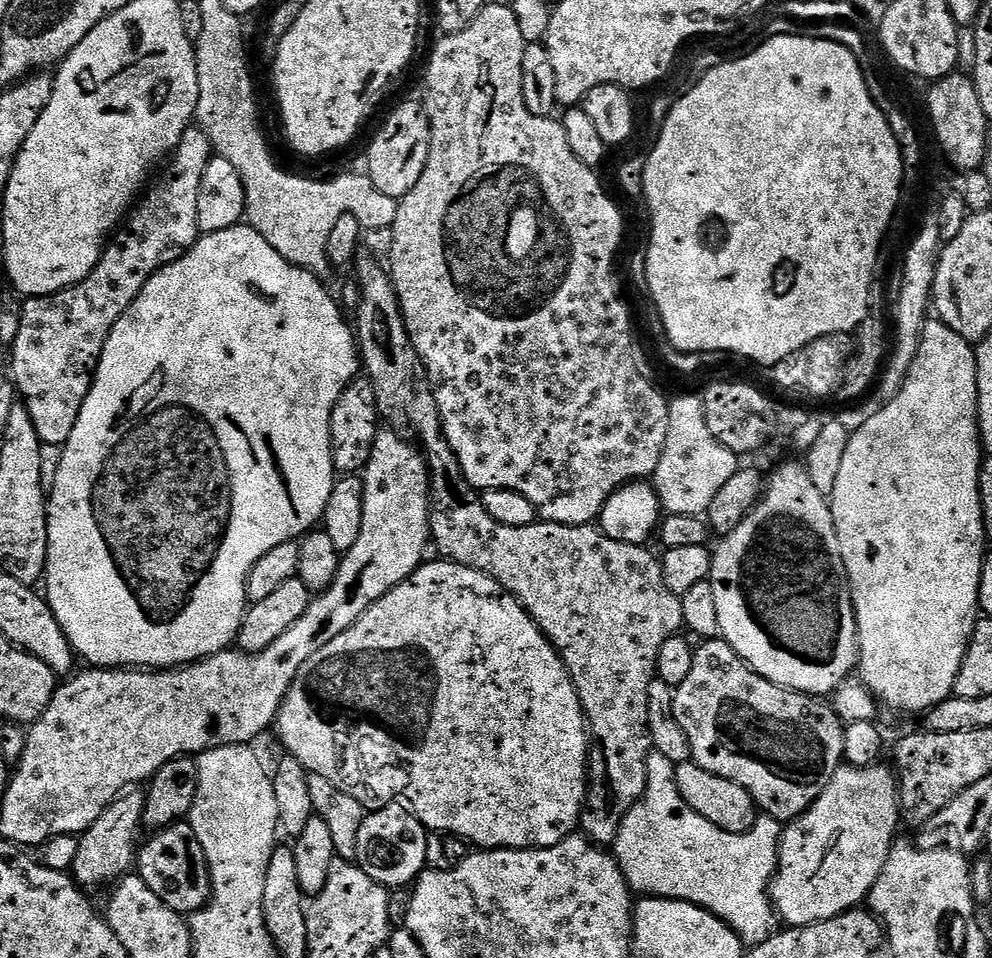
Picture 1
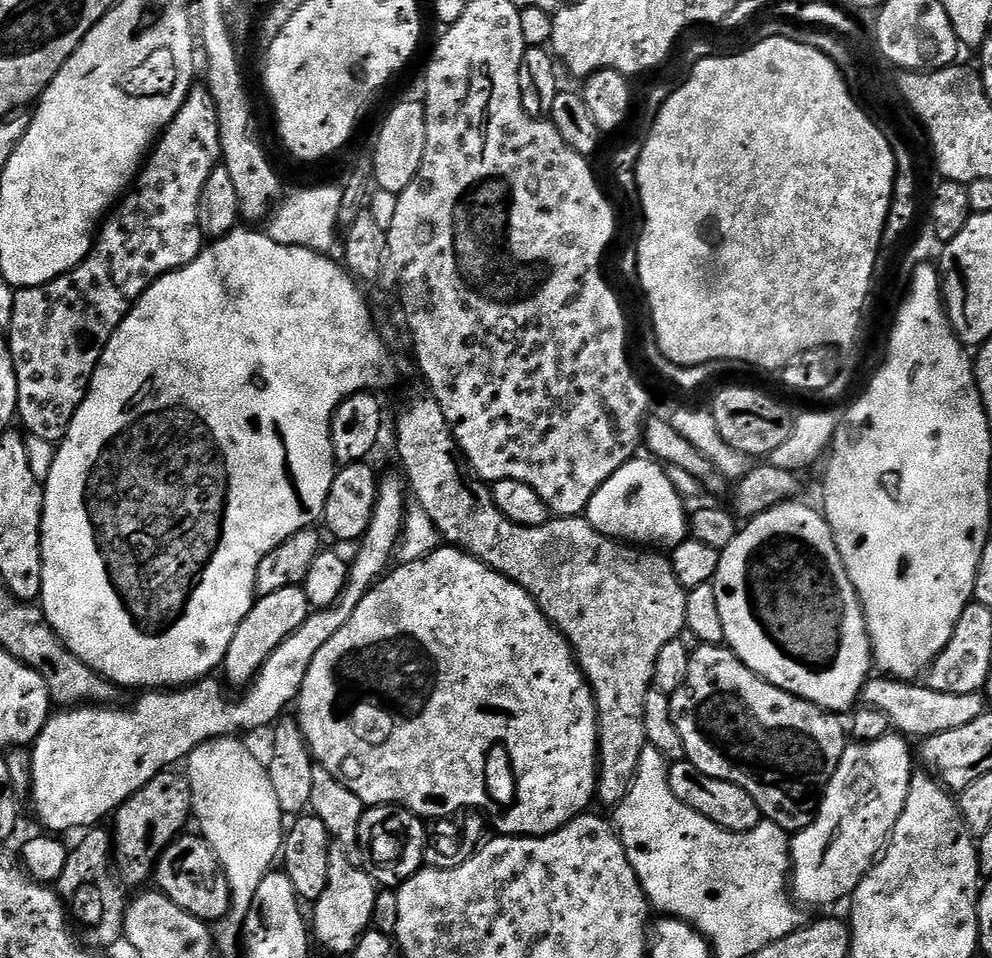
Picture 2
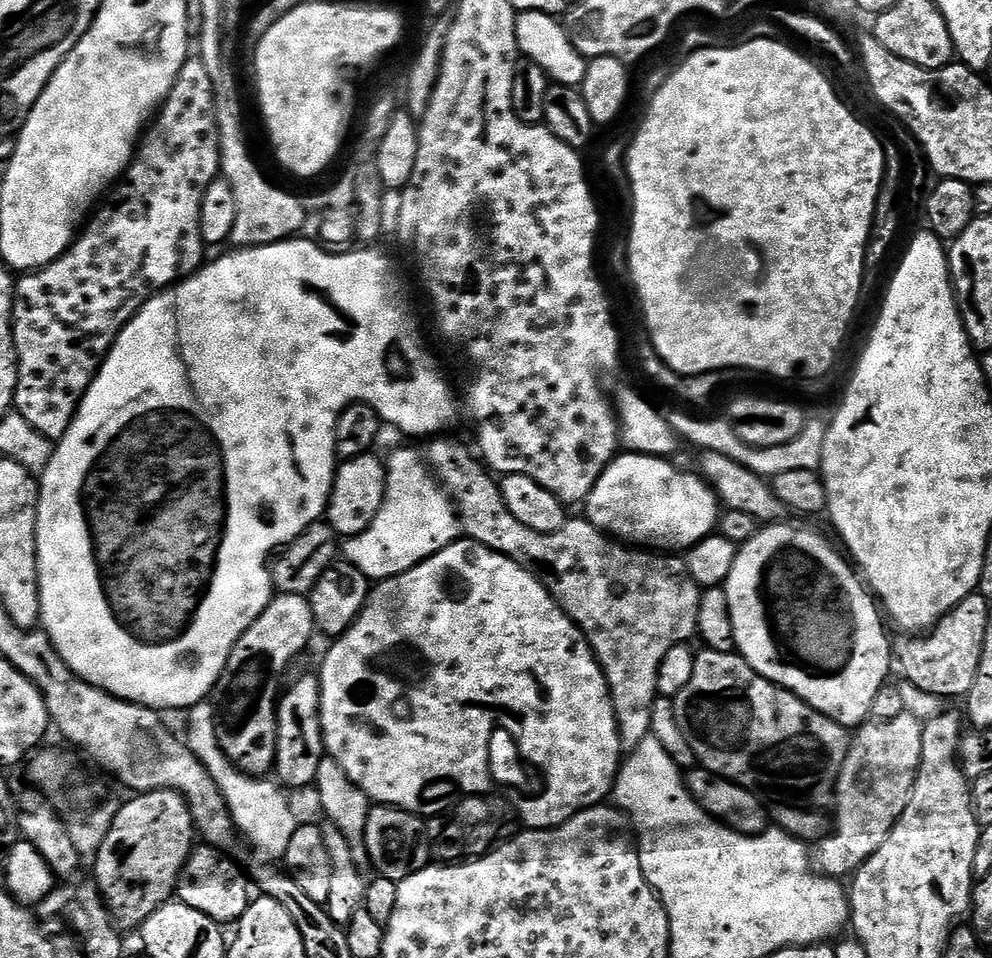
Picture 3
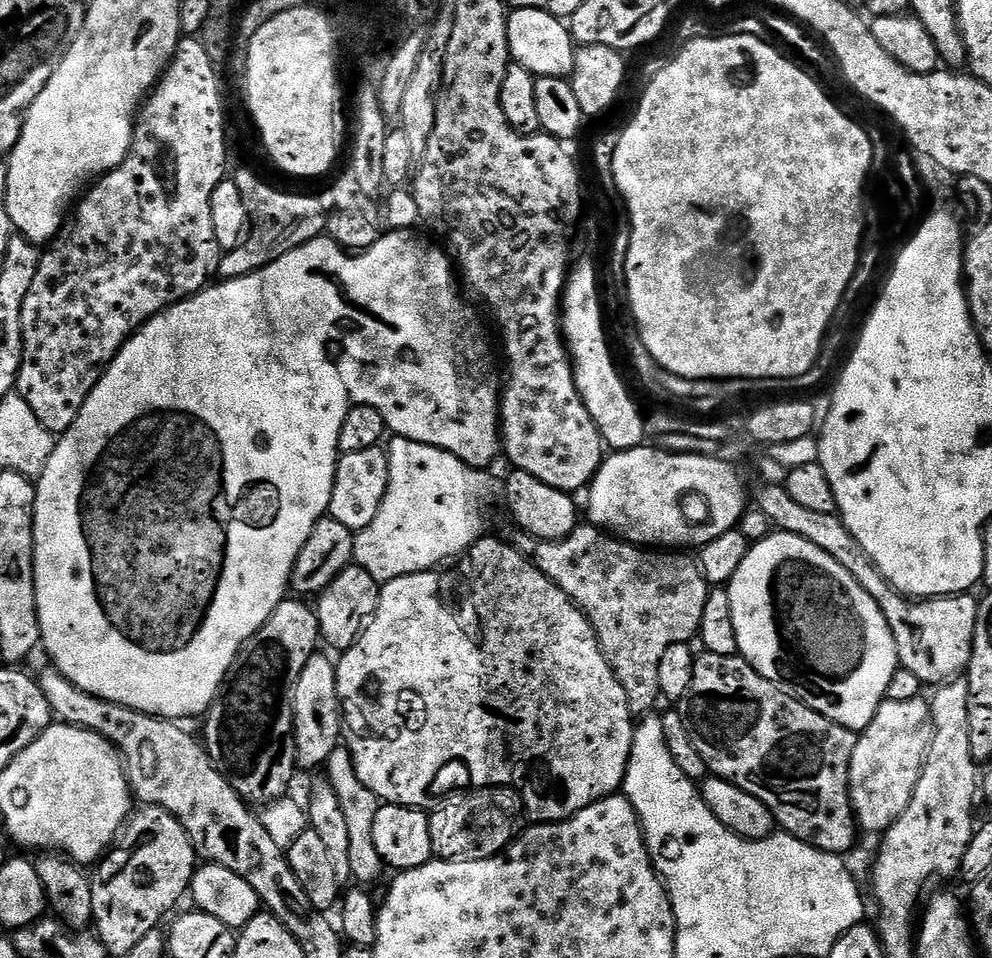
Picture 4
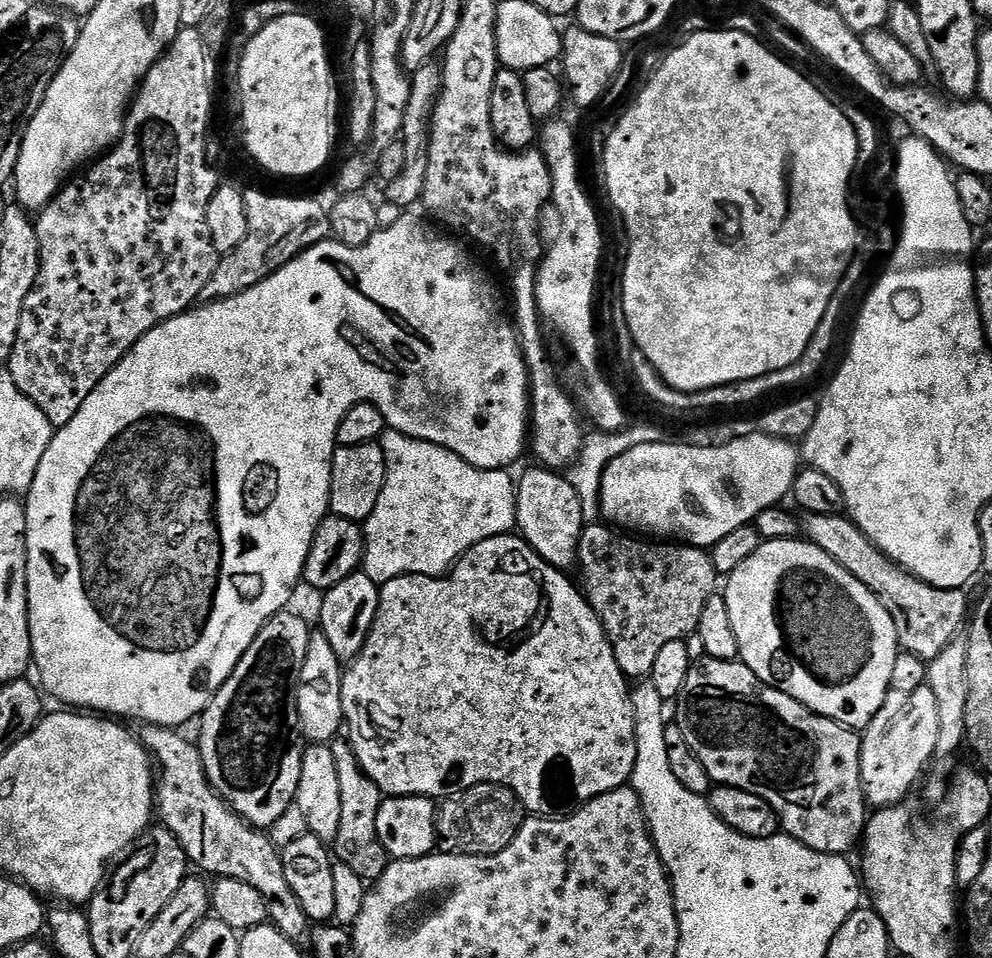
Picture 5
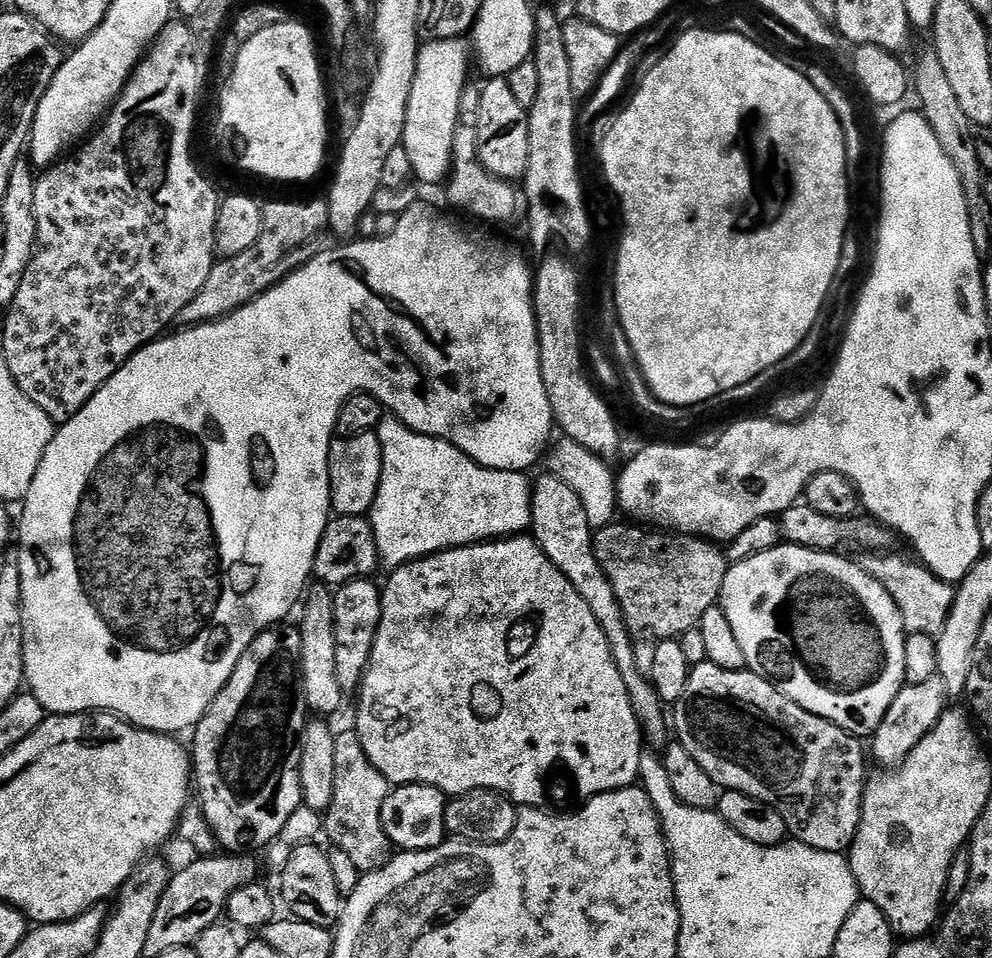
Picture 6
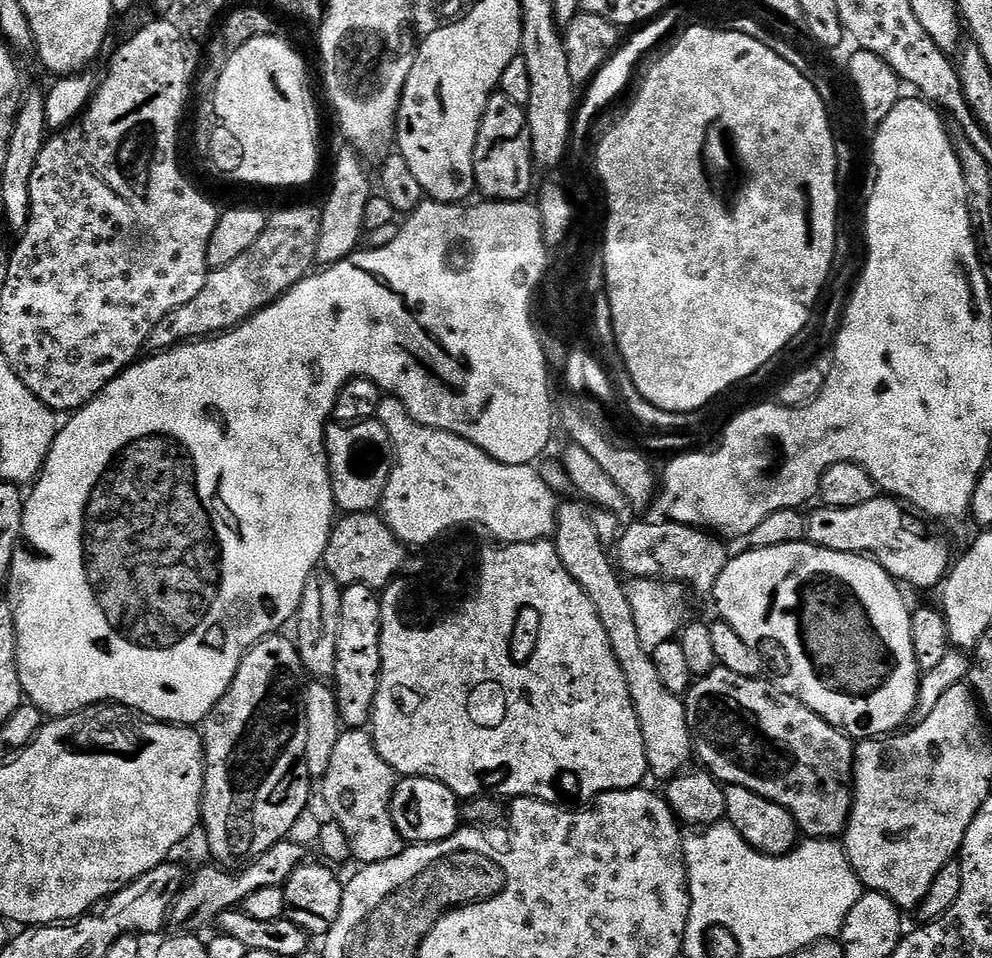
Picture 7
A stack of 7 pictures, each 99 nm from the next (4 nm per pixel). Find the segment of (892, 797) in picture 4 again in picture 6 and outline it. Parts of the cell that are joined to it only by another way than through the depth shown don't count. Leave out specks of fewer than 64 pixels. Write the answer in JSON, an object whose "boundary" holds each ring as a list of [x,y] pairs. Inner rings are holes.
{"boundary":[[[939,674],[926,682],[905,683],[898,698],[894,698],[890,710],[886,710],[886,718],[882,718],[878,730],[871,737],[871,755],[873,752],[884,766],[895,766],[903,762],[914,750],[914,746],[918,746],[918,742],[922,742],[922,738],[926,738],[926,734],[930,734],[932,727],[940,721],[940,715],[949,700],[948,691]]]}

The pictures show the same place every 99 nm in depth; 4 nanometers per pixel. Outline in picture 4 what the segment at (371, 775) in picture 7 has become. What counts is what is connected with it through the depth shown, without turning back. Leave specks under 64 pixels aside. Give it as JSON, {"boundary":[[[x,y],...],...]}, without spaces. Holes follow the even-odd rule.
{"boundary":[[[347,746],[335,748],[324,765],[323,771],[338,796],[338,806],[342,806],[342,815],[346,818],[346,827],[350,837],[350,877],[357,885],[372,886],[372,883],[386,872],[383,858],[374,846],[374,818],[378,818],[378,810],[382,801],[376,797],[374,790],[370,790],[358,778],[358,770],[354,770],[354,760]]]}

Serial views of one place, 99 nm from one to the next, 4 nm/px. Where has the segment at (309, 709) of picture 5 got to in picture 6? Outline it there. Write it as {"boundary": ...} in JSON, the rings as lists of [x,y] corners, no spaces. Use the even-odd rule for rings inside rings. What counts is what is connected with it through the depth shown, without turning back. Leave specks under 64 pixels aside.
{"boundary":[[[319,582],[313,583],[307,589],[304,604],[304,617],[298,621],[300,637],[302,638],[302,662],[300,663],[300,686],[304,690],[304,701],[308,703],[309,709],[321,717],[331,717],[331,712],[336,712],[343,706],[346,694],[342,686],[338,686],[338,666],[334,663],[334,592],[329,585]]]}

